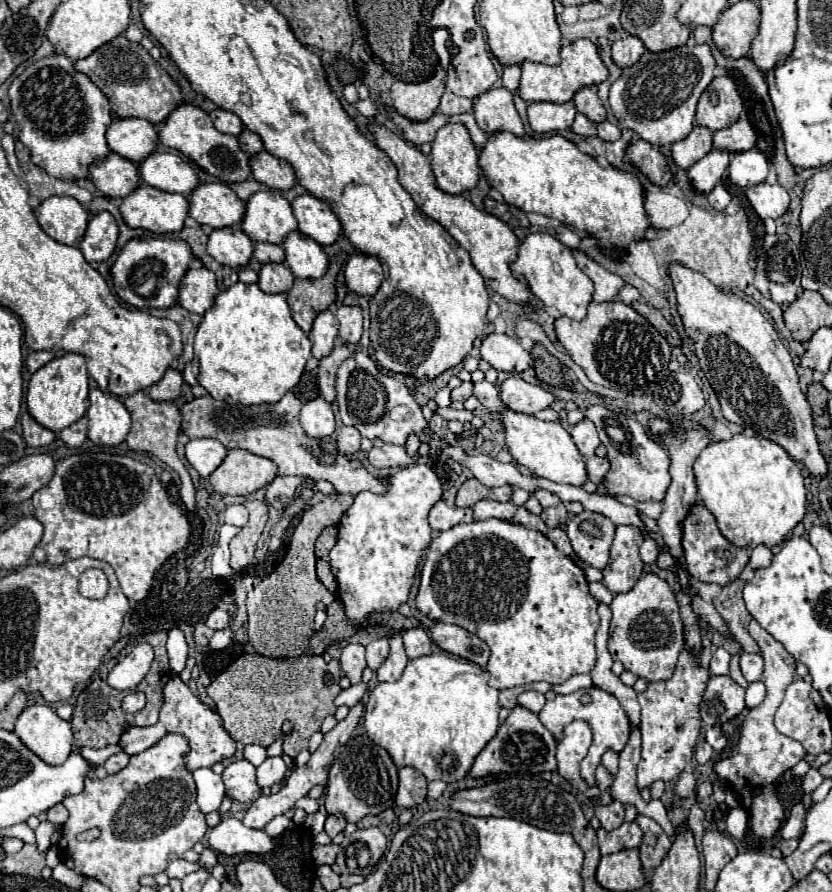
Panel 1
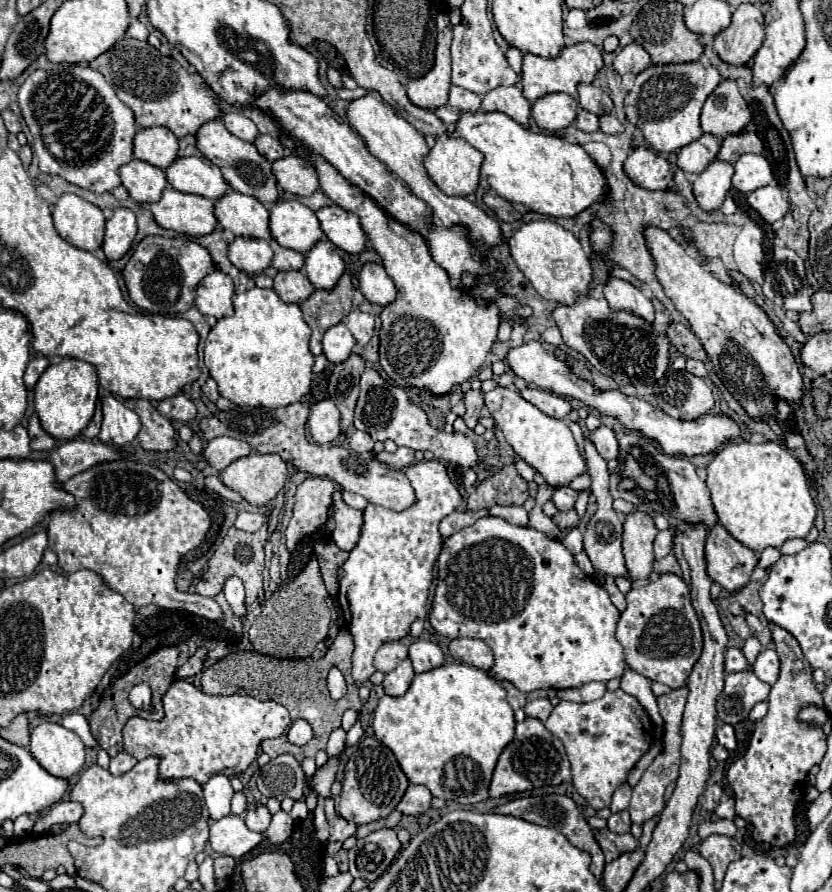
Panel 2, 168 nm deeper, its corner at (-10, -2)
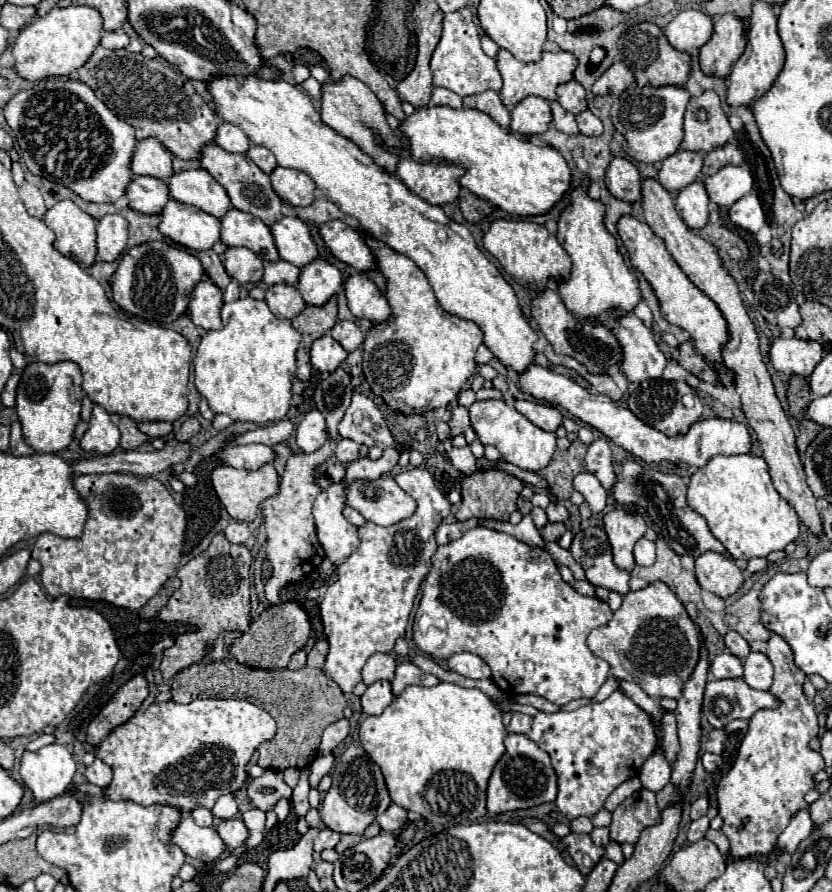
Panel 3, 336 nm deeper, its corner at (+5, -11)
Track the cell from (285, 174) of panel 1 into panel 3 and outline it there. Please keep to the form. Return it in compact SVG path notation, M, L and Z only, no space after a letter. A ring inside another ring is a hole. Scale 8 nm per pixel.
M277 167L271 173L271 183L273 189L277 191L277 195L295 205L295 207L305 207L313 203L313 191L315 191L315 183L313 179L303 173L303 171L295 171L295 169L287 169L287 167Z

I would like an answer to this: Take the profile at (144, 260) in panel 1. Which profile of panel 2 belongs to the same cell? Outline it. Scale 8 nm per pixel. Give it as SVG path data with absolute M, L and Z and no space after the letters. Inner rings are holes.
M146 236L132 252L122 276L130 300L152 314L182 314L196 298L196 286L214 268L212 258L204 246L188 238Z

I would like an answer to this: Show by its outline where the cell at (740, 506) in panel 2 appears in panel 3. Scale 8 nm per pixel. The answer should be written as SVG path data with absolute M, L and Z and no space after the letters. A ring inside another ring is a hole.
M715 455L691 475L687 503L709 525L711 533L723 543L733 559L767 557L771 551L785 549L799 535L799 517L789 503L775 491L767 463L757 455Z

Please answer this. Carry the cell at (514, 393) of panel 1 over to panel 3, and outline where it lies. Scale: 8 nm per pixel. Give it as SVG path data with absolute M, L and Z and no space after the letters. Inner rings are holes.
M517 401L515 409L521 415L525 415L533 425L543 429L543 431L551 431L553 433L563 421L561 411L557 407L553 407L553 405L535 403L535 401Z

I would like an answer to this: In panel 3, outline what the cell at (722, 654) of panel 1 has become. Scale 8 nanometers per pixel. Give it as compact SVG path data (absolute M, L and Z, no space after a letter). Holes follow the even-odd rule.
M721 653L713 659L711 675L715 679L727 679L727 677L741 677L743 675L743 663L733 653Z

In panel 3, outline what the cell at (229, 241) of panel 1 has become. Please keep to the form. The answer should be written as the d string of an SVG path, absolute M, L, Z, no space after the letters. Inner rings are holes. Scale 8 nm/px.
M227 247L225 251L225 271L231 279L237 279L241 285L259 283L263 279L261 259L245 247Z

